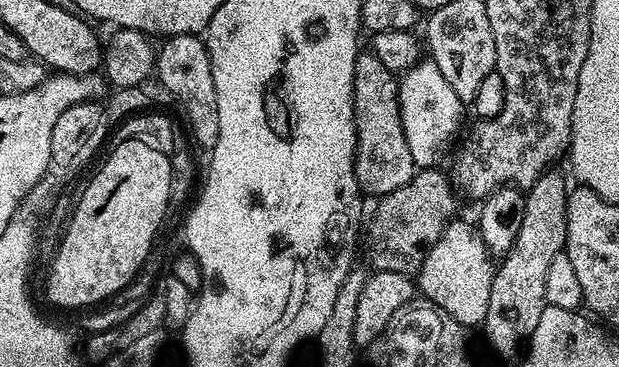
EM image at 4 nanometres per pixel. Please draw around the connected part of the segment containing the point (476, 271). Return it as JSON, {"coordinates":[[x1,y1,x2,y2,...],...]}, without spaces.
{"coordinates":[[450,220,441,237,428,249,418,272,418,289,436,308,460,325,480,327,486,319,486,307,490,307,494,257,484,246,479,228,473,222,471,225,458,220]]}

